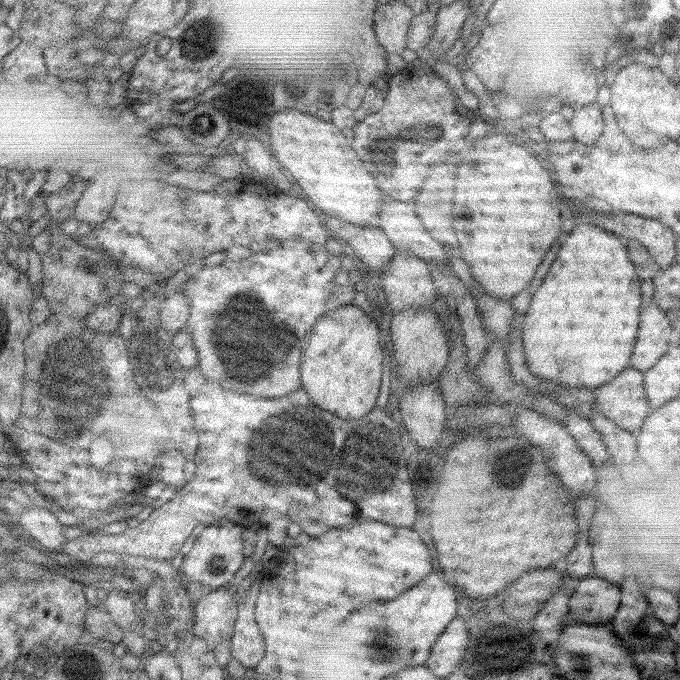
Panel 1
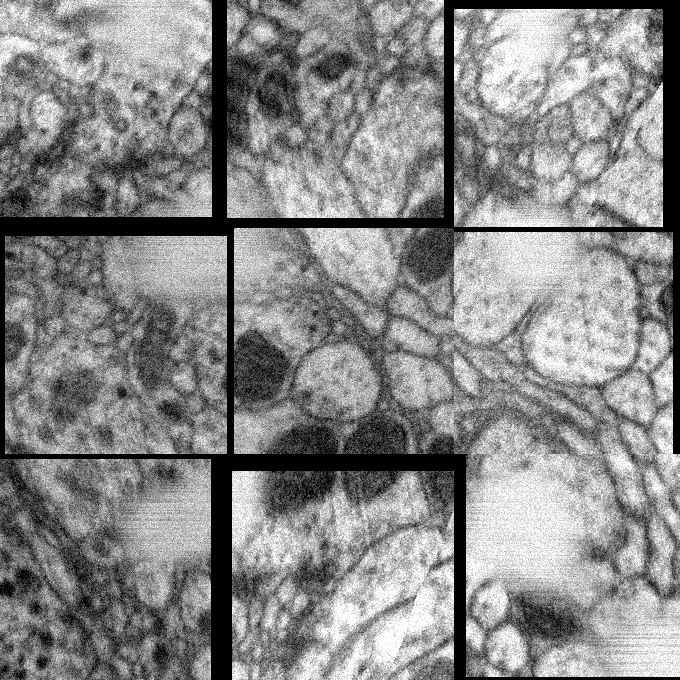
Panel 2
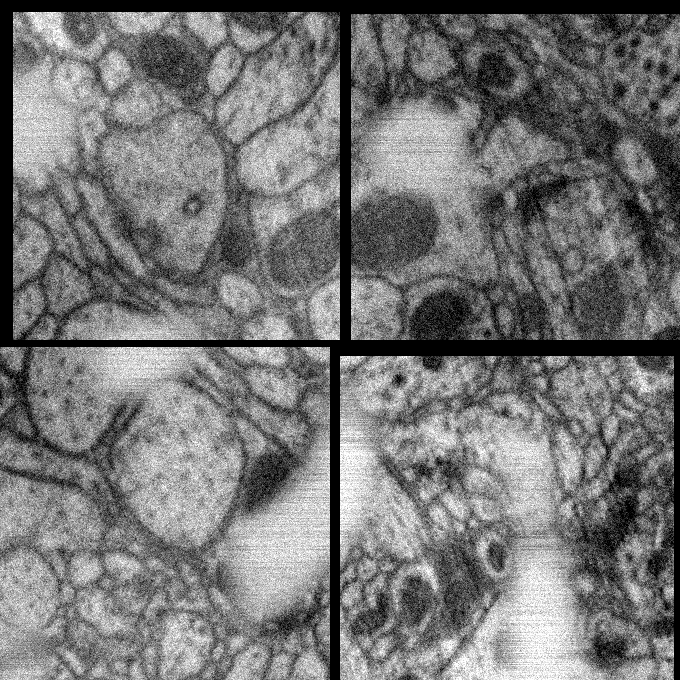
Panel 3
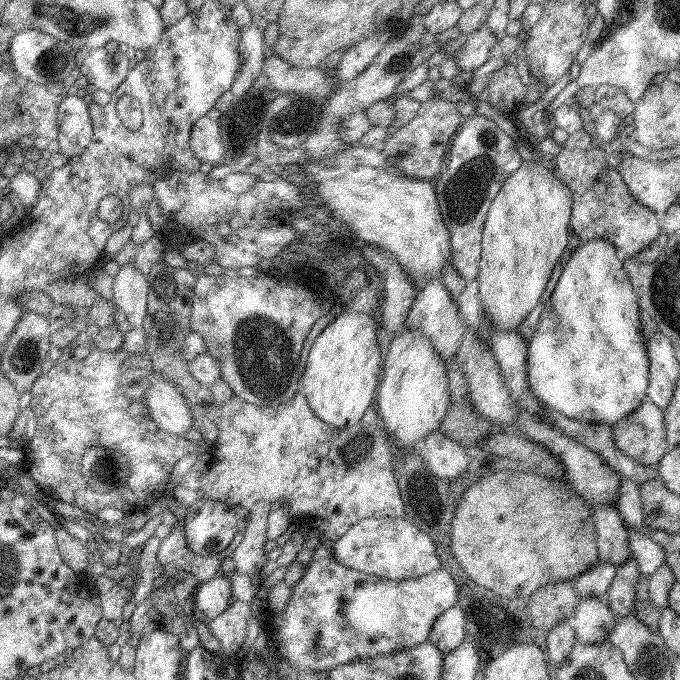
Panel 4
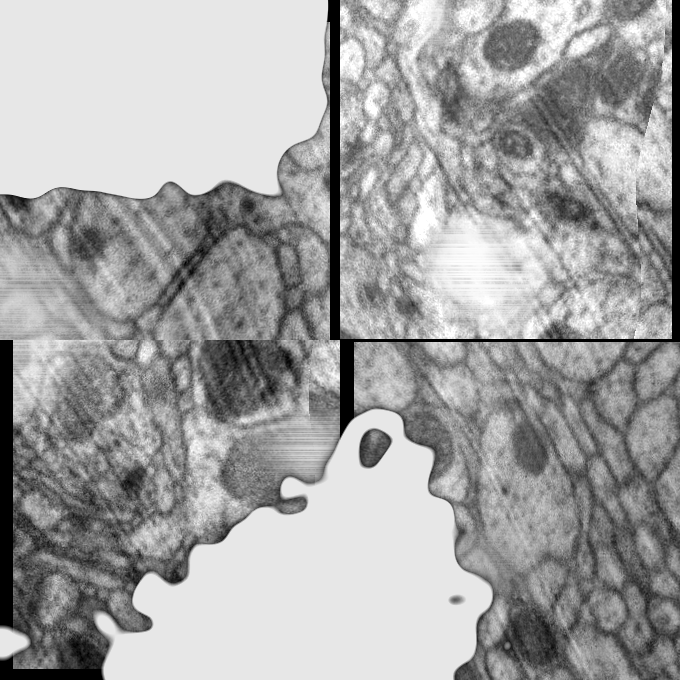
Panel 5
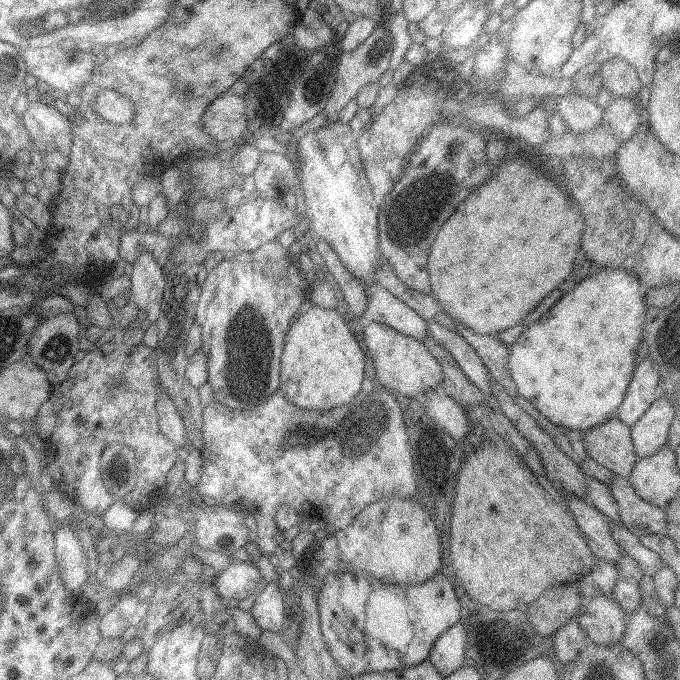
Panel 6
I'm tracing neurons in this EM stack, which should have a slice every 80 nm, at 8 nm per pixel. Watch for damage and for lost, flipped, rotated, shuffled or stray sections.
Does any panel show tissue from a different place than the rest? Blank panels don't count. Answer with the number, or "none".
none

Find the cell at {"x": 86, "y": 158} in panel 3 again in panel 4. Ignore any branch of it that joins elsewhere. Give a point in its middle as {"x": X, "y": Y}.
{"x": 595, "y": 583}

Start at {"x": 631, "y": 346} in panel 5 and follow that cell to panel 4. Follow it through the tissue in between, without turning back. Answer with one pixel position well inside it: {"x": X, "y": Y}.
{"x": 664, "y": 370}

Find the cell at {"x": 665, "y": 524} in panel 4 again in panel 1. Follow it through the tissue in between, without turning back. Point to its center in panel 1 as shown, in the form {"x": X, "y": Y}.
{"x": 625, "y": 455}

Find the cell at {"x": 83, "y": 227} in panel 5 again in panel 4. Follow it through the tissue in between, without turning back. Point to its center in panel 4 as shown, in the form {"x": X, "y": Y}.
{"x": 527, "y": 226}

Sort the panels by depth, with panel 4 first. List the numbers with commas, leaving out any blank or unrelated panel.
4, 6, 2, 3, 1, 5

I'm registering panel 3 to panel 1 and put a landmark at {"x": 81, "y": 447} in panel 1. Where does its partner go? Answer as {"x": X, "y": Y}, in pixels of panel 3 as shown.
{"x": 595, "y": 260}

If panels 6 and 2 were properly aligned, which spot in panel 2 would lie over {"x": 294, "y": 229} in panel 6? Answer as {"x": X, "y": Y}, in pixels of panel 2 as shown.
{"x": 309, "y": 283}

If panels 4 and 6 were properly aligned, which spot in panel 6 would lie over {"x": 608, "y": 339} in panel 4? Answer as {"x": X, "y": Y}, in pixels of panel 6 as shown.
{"x": 598, "y": 367}

